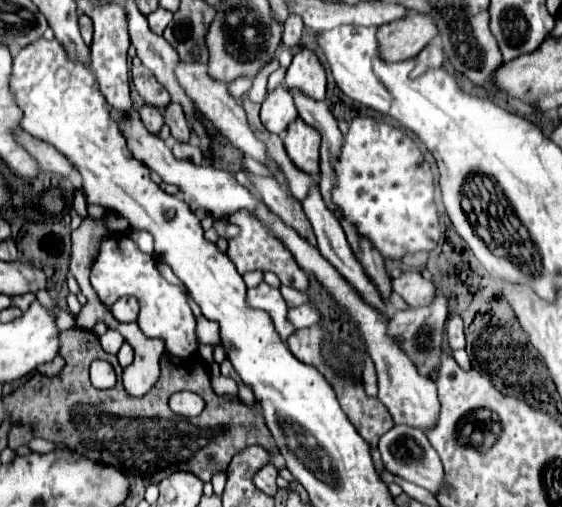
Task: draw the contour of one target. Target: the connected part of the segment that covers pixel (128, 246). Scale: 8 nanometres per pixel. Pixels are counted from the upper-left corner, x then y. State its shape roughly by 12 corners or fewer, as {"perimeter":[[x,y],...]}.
{"perimeter":[[109,237],[91,267],[107,307],[137,297],[137,319],[167,353],[197,351],[183,287],[129,237]]}

